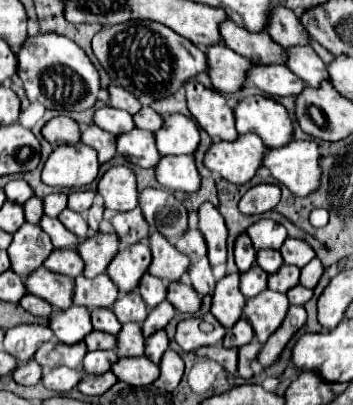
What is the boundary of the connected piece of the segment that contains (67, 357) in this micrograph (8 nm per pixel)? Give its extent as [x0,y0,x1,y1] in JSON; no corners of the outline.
[34,339,88,371]

